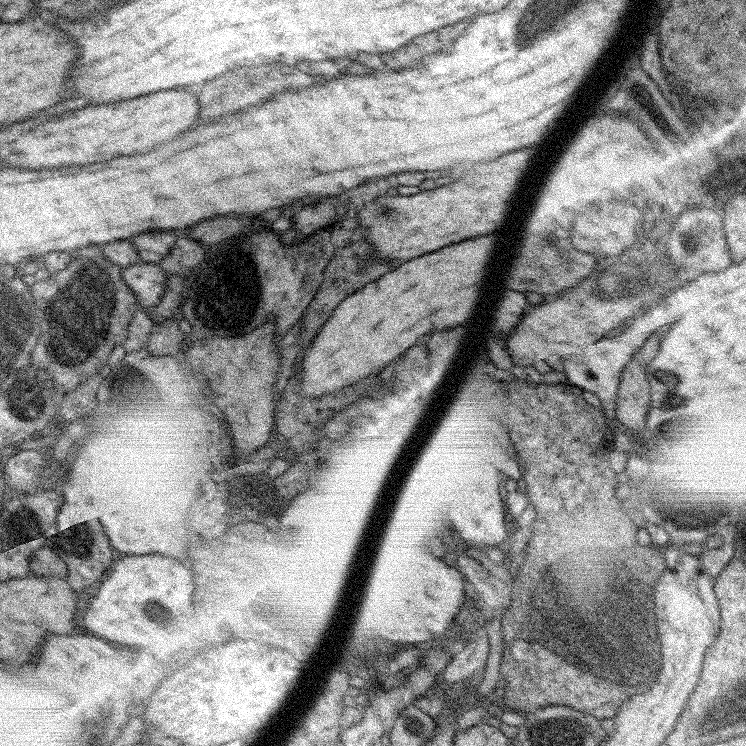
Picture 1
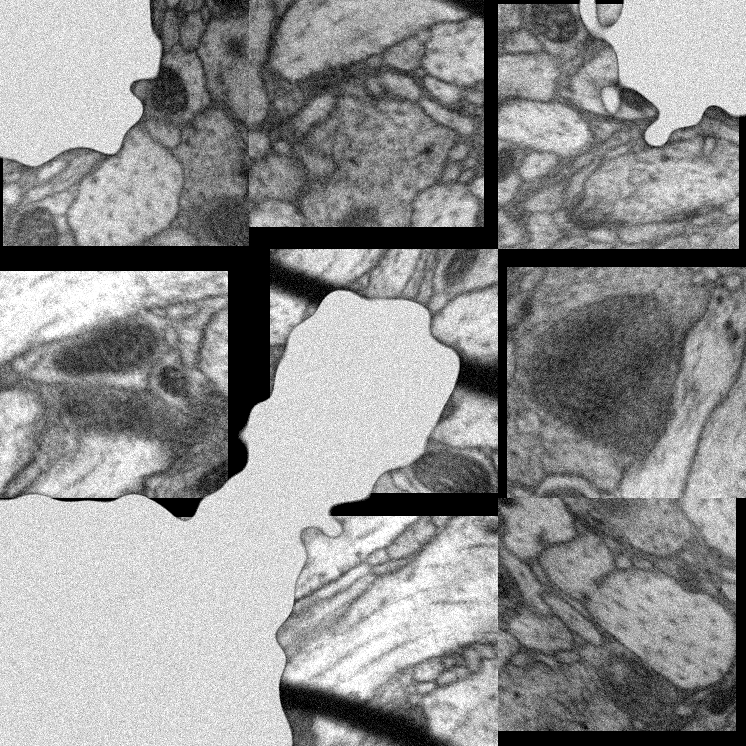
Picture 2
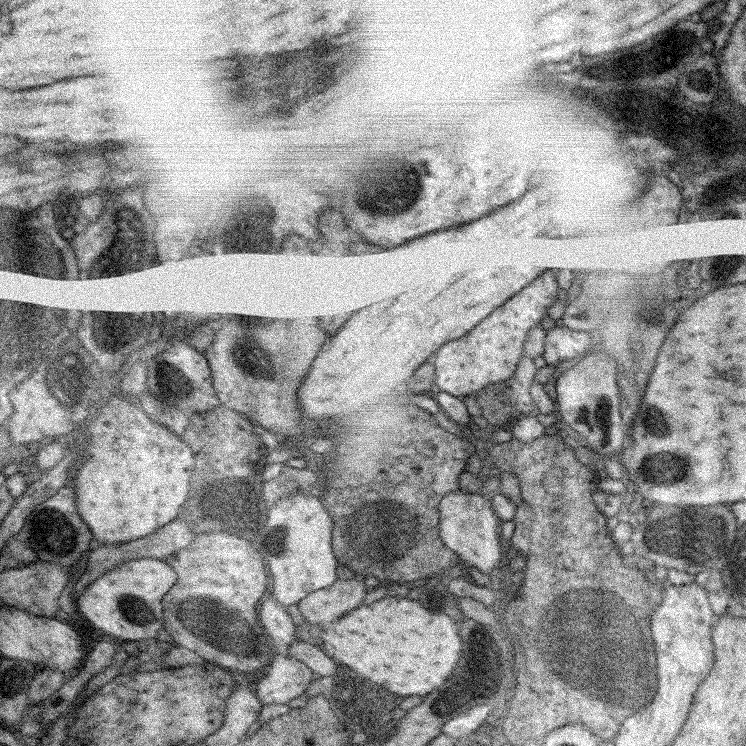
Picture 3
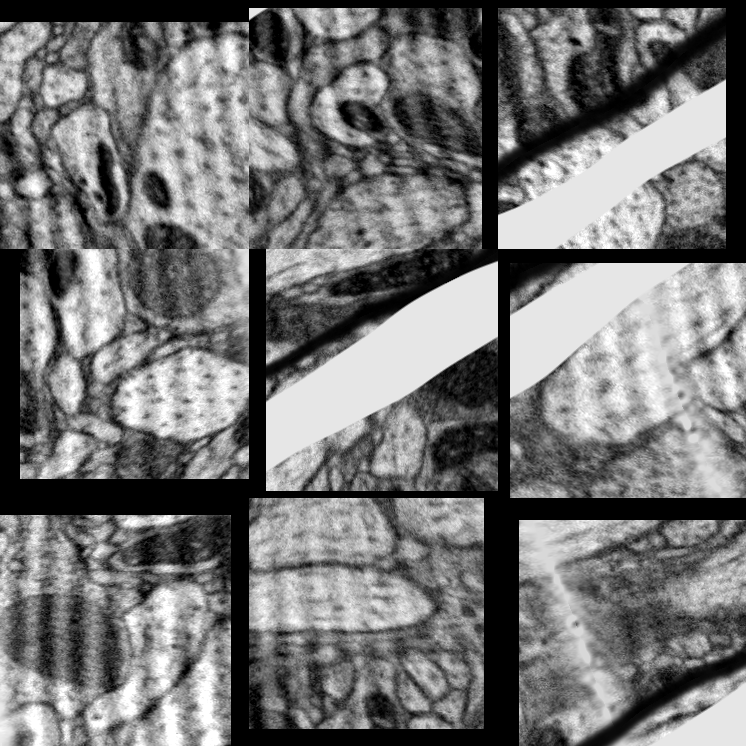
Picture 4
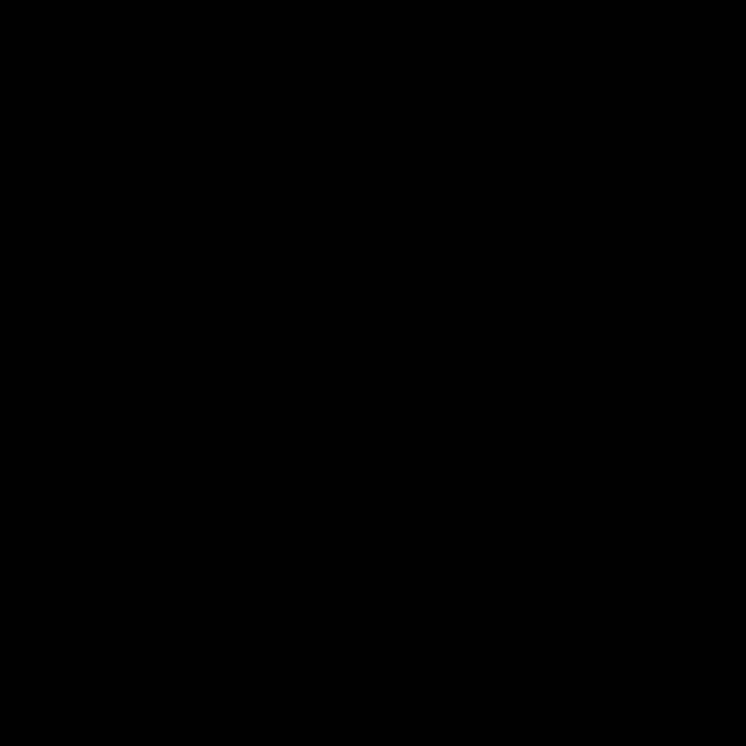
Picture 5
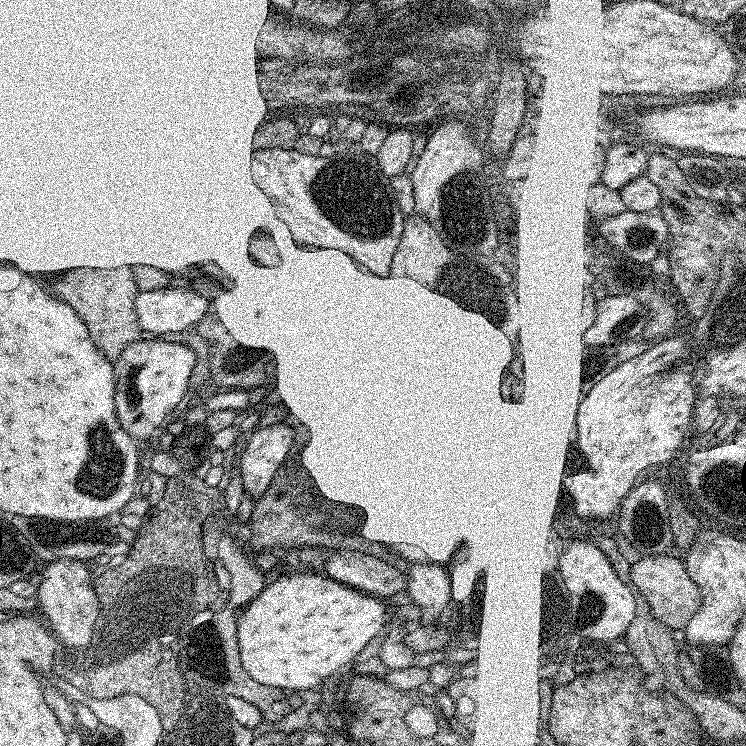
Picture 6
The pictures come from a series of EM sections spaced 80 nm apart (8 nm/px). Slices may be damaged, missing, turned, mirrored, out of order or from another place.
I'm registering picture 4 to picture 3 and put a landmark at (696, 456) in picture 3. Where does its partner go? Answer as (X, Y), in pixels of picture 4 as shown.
(205, 236)

